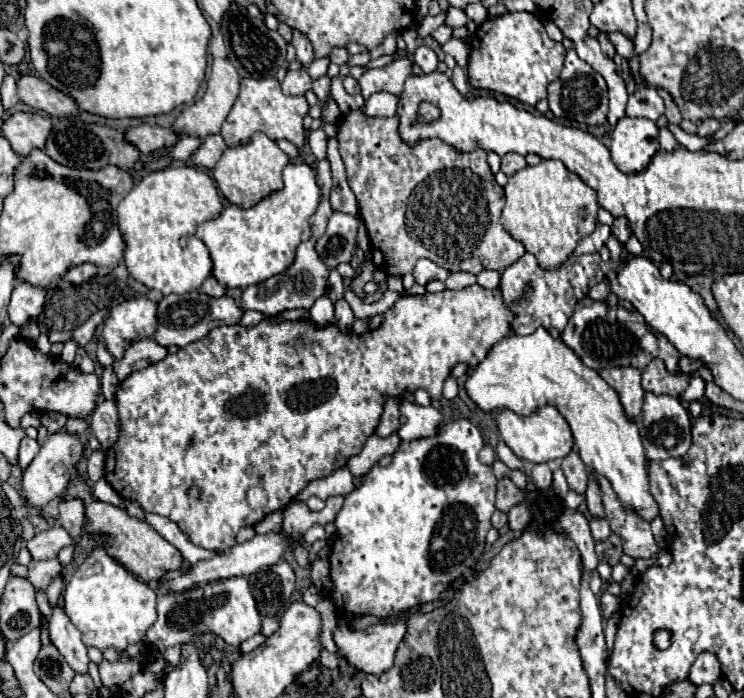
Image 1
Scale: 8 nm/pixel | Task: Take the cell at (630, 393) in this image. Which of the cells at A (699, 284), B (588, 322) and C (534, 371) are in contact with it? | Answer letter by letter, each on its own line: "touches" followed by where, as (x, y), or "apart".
A: apart
B: touches (621, 366)
C: touches (618, 396)

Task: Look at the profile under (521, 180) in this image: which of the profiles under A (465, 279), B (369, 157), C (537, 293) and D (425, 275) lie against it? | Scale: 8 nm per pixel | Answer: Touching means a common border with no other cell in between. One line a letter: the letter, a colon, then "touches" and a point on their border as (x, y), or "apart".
A: apart
B: touches (504, 226)
C: touches (543, 267)
D: apart

